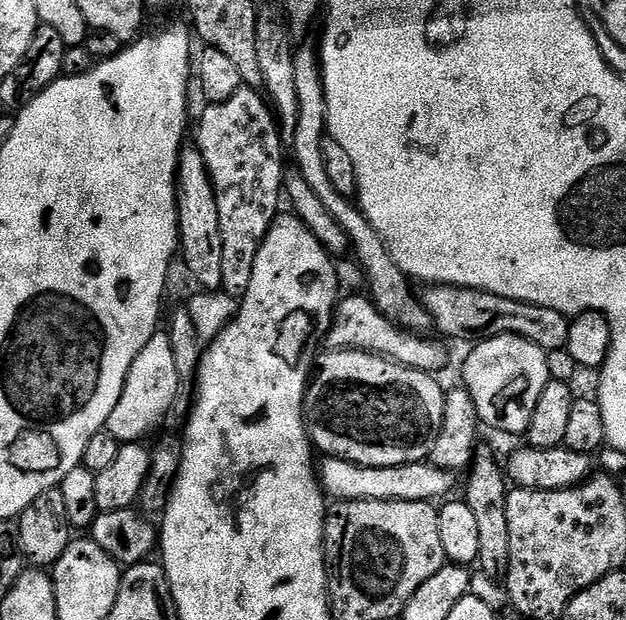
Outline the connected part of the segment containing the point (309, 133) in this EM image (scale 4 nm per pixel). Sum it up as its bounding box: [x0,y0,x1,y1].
[290,46,432,333]

